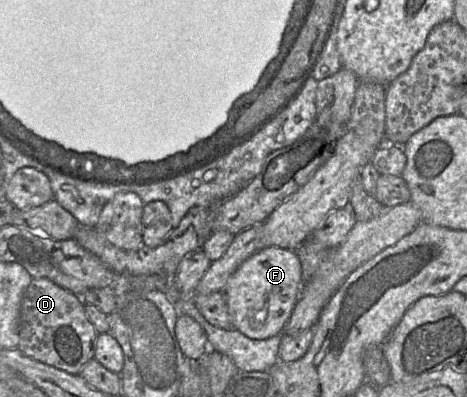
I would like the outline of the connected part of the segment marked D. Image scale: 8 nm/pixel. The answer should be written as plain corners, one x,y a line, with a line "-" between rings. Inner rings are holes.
32,278
23,293
19,314
19,344
17,348
23,354
67,373
79,374
83,365
94,356
97,335
97,331
87,318
80,296
56,285
48,278

